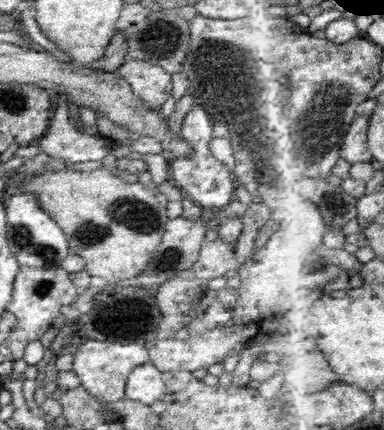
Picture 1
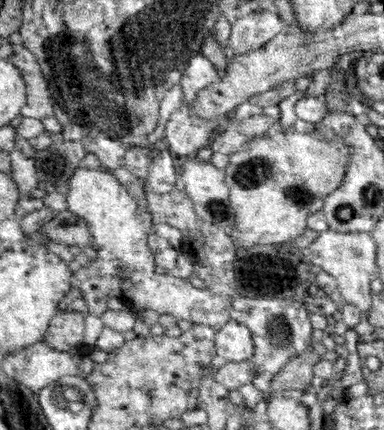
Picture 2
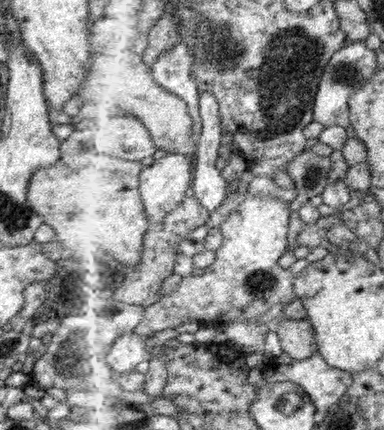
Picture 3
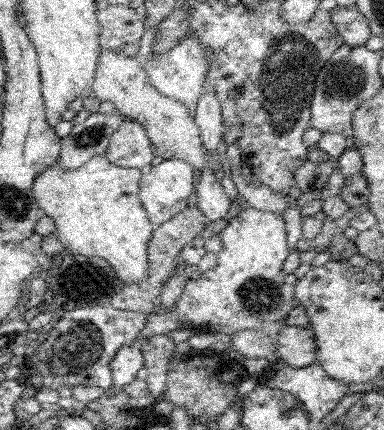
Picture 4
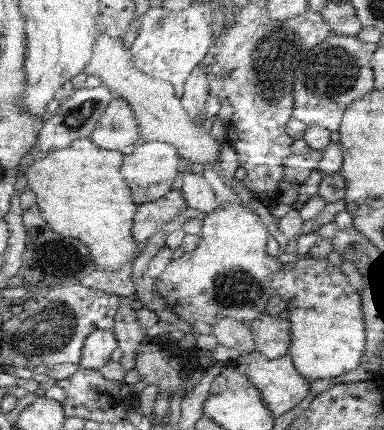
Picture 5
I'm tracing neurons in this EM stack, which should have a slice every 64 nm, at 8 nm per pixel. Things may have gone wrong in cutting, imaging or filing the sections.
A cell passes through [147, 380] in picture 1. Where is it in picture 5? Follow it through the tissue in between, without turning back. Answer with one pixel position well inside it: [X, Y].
[100, 344]

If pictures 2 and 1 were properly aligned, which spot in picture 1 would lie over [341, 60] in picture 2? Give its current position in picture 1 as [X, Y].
[60, 98]

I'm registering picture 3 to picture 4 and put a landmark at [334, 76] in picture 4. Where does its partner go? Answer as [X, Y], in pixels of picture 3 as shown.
[335, 70]

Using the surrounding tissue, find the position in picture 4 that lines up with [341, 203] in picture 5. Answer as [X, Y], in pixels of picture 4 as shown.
[361, 210]

